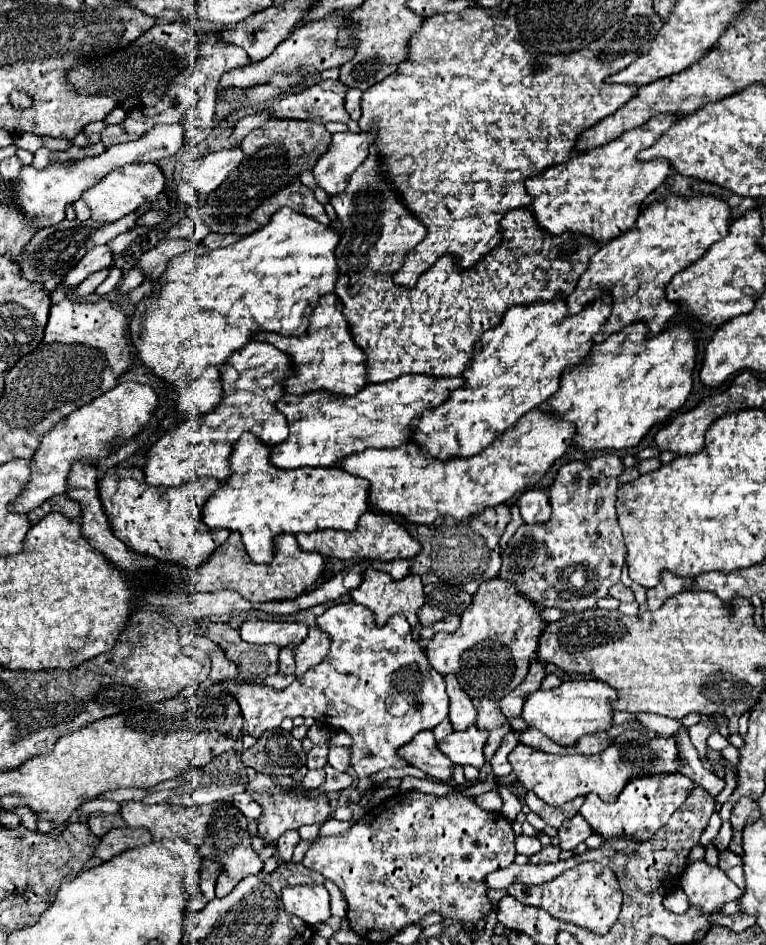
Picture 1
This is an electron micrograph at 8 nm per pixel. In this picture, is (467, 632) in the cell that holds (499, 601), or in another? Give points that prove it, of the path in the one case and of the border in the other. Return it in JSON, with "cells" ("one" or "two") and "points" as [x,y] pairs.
{"cells":"one","points":[[482,615]]}

